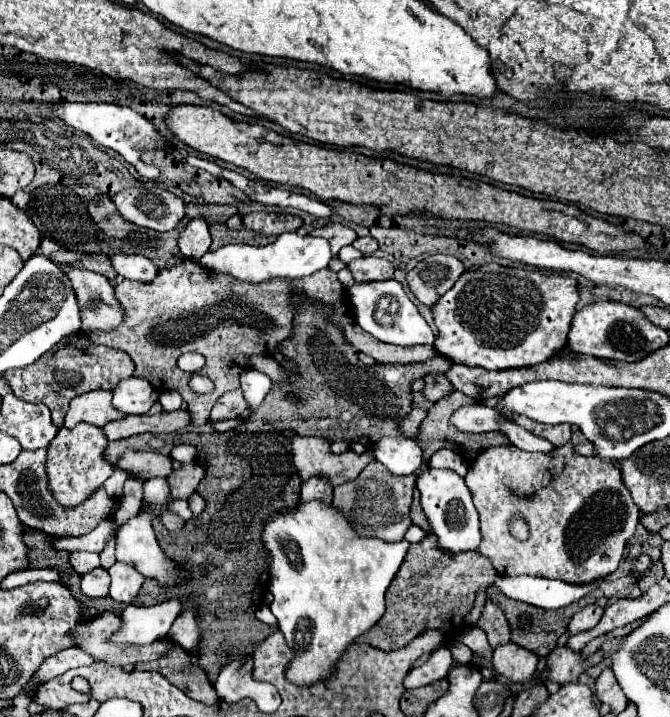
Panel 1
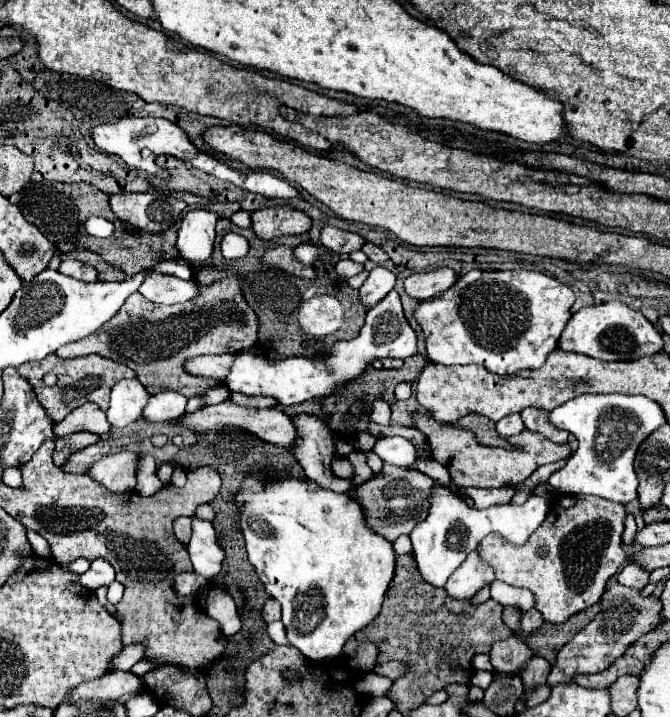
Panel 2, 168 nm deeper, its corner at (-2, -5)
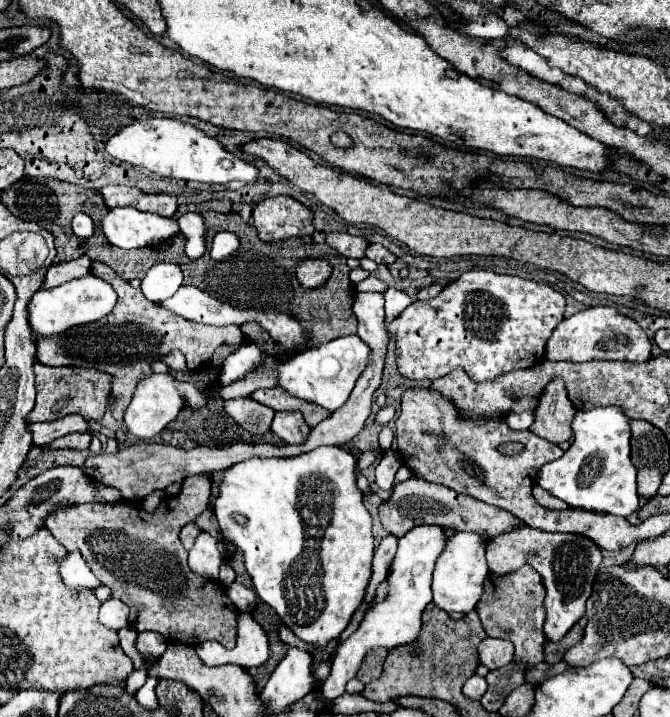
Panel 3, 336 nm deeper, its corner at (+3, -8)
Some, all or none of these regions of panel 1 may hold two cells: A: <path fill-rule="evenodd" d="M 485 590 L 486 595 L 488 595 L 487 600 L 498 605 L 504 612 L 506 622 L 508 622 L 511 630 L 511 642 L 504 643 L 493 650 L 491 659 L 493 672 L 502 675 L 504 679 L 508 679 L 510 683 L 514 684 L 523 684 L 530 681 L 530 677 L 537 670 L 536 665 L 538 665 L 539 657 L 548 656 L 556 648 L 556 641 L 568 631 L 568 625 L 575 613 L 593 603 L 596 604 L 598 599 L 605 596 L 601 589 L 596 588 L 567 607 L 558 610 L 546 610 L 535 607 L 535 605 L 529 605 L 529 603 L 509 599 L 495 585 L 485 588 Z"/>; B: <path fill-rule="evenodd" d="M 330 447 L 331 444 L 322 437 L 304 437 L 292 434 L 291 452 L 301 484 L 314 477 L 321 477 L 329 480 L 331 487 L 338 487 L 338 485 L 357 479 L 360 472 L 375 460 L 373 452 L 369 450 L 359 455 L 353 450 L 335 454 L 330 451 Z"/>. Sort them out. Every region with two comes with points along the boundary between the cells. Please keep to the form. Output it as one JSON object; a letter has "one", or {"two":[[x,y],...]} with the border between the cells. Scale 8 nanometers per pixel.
{"A":{"two":[[511,642],[513,641],[520,646],[532,650],[539,656]]},"B":"one"}

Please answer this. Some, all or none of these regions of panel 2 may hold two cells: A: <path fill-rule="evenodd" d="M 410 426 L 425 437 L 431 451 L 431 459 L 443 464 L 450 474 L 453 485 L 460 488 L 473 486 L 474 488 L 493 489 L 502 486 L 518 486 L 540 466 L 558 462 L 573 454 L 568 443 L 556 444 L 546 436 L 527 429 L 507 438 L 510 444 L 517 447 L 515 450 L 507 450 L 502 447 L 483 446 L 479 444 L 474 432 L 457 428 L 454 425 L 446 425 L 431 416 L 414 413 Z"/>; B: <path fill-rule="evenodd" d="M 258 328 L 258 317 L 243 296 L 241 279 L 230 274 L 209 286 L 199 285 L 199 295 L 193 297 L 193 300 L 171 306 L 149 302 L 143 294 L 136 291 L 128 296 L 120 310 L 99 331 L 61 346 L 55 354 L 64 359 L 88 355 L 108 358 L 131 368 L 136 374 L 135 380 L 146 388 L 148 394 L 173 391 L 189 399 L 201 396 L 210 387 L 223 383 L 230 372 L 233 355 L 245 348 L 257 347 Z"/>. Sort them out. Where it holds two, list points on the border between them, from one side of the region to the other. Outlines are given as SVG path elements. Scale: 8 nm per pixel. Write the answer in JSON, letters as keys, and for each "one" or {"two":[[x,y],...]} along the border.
{"A":"one","B":{"two":[[232,355],[198,355],[189,358],[182,365],[187,373],[214,379],[218,383]]}}

